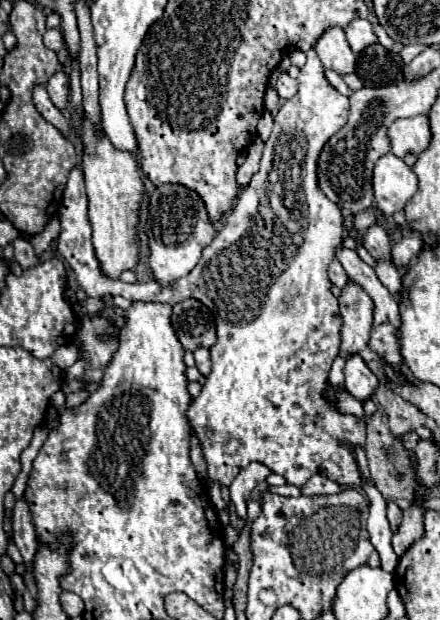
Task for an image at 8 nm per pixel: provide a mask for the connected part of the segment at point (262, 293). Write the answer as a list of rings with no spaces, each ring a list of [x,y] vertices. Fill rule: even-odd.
[[[313,48],[306,52],[307,60],[297,81],[299,81],[299,91],[295,93],[295,97],[291,97],[287,103],[281,105],[279,113],[275,115],[273,119],[273,131],[271,131],[271,137],[267,139],[265,143],[265,149],[263,149],[263,157],[261,157],[261,169],[259,173],[253,175],[251,183],[239,193],[237,197],[237,203],[235,207],[229,211],[229,217],[225,219],[227,223],[223,225],[223,229],[215,235],[213,243],[207,245],[203,249],[203,257],[199,259],[197,267],[187,273],[185,277],[181,277],[177,283],[171,283],[167,287],[159,285],[159,281],[151,279],[151,281],[145,281],[145,283],[135,283],[135,285],[127,285],[119,279],[111,279],[107,277],[103,271],[101,271],[101,265],[95,257],[95,251],[93,251],[93,245],[91,245],[91,223],[89,223],[89,217],[87,217],[87,193],[85,193],[85,181],[83,181],[83,171],[79,167],[75,167],[71,173],[69,173],[69,181],[67,181],[67,187],[65,187],[65,193],[63,193],[63,203],[61,203],[61,235],[57,237],[55,241],[55,251],[59,253],[69,265],[71,269],[75,271],[77,275],[77,281],[81,285],[81,289],[89,295],[89,297],[107,297],[107,295],[121,295],[129,301],[161,301],[161,303],[169,303],[169,305],[175,305],[179,301],[183,301],[185,297],[195,297],[199,299],[203,305],[207,305],[215,317],[217,317],[217,343],[211,347],[211,361],[213,361],[213,369],[199,393],[199,397],[193,399],[189,411],[187,411],[187,417],[189,417],[189,423],[195,431],[195,435],[199,437],[199,443],[201,443],[201,449],[203,449],[203,455],[207,459],[207,465],[209,465],[209,477],[221,485],[229,485],[241,469],[245,469],[249,463],[253,461],[259,461],[263,465],[267,465],[273,473],[277,475],[283,475],[287,479],[289,485],[297,485],[297,487],[303,487],[303,483],[315,475],[321,467],[325,467],[327,471],[327,477],[337,481],[339,485],[361,485],[363,491],[367,493],[367,499],[369,499],[369,511],[371,513],[377,513],[377,515],[369,515],[367,519],[367,531],[371,535],[371,543],[373,547],[377,549],[377,553],[381,555],[381,569],[387,571],[387,573],[393,573],[397,563],[399,563],[399,557],[395,555],[393,547],[391,547],[391,529],[389,529],[389,521],[387,521],[387,515],[385,515],[385,507],[387,507],[387,501],[383,499],[383,495],[379,493],[377,487],[373,485],[367,485],[363,483],[361,475],[359,475],[359,469],[357,469],[357,463],[355,463],[355,457],[351,455],[353,453],[353,445],[365,445],[365,423],[361,423],[357,417],[353,415],[343,415],[343,413],[337,413],[335,405],[329,403],[325,397],[325,389],[327,389],[327,375],[331,371],[331,363],[333,359],[337,357],[339,353],[339,345],[341,345],[341,313],[339,313],[339,301],[337,297],[331,293],[331,281],[327,277],[327,267],[329,263],[335,259],[335,253],[333,249],[337,249],[337,245],[343,245],[343,215],[341,215],[341,209],[337,203],[329,201],[319,185],[317,185],[317,159],[319,159],[319,153],[323,149],[323,145],[331,139],[333,133],[337,133],[345,123],[347,123],[347,115],[349,115],[349,99],[343,97],[339,91],[335,91],[331,87],[331,83],[327,81],[325,77],[325,71],[323,71],[323,65],[321,61],[313,61]]]

